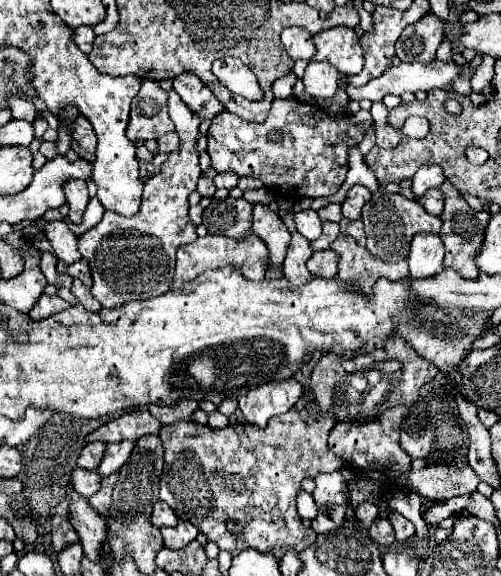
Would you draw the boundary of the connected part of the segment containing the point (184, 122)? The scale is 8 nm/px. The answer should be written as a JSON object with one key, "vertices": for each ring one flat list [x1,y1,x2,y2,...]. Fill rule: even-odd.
{"vertices":[[173,89,169,91,167,103,169,117,173,119,177,135,181,139,181,147,179,151,171,153,171,157,161,165,159,175,147,179,143,187,141,209,133,217,123,217,107,209,101,223,79,237,79,253,91,265,91,293,101,303,101,307,117,307,169,291,175,271,175,251,181,245,197,239,195,225,187,215,187,197,191,191,195,191,195,185,201,177,199,157,195,153,201,117,199,113,191,111]]}

